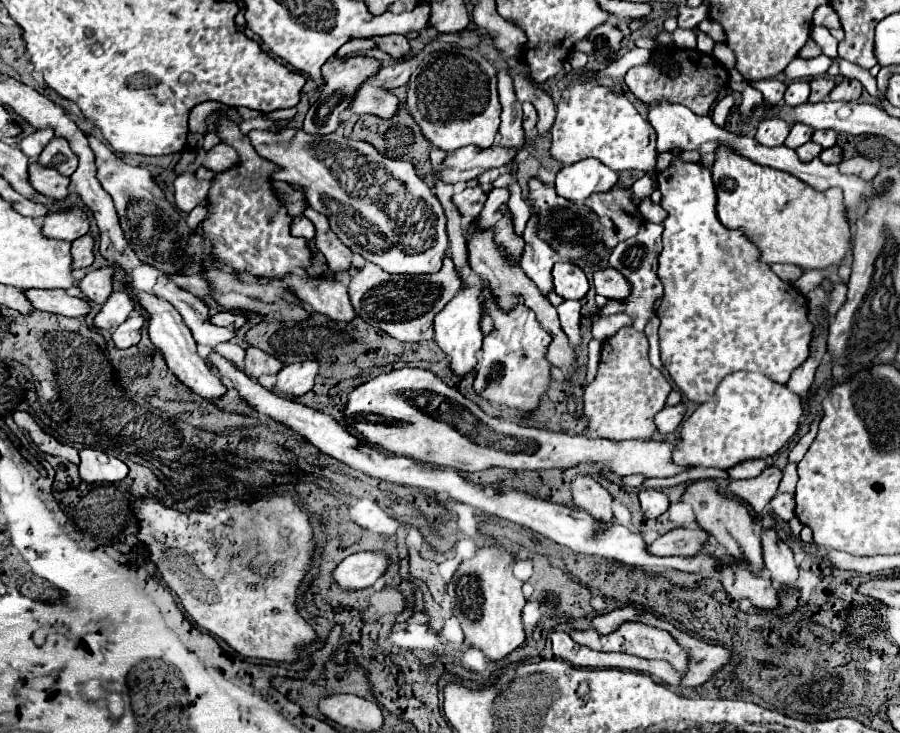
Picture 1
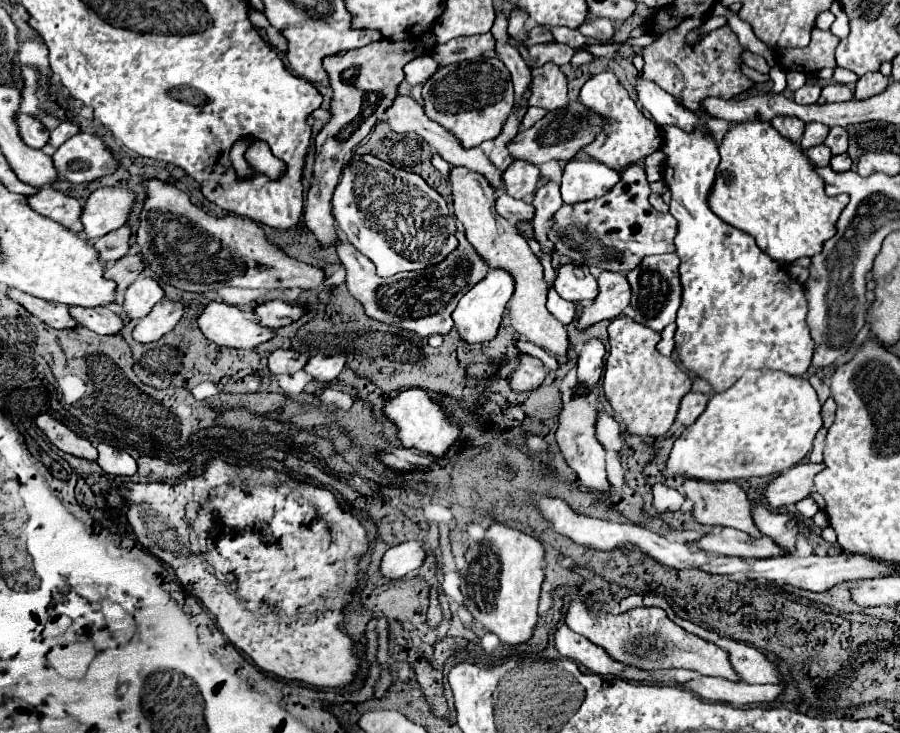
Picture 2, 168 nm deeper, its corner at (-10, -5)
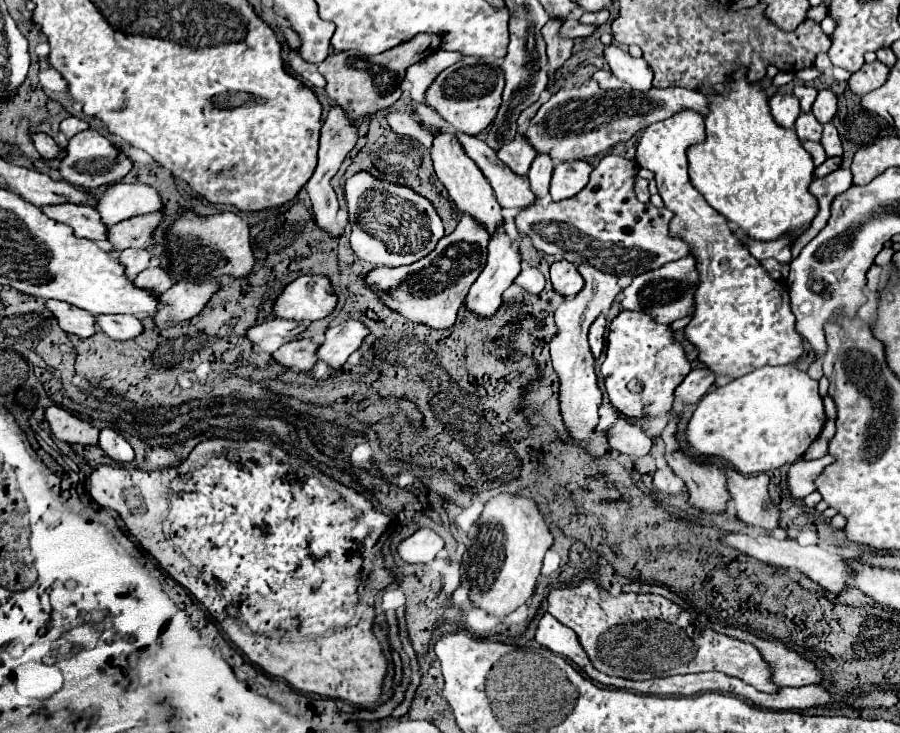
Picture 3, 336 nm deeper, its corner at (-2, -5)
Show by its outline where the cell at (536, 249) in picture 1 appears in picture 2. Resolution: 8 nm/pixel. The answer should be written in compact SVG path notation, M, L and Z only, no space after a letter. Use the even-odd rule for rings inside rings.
M554 181L540 183L534 195L534 237L540 243L540 249L544 255L552 257L556 253L554 243L548 239L548 233L554 227L554 213L560 209L558 207L558 195L560 195L560 185Z

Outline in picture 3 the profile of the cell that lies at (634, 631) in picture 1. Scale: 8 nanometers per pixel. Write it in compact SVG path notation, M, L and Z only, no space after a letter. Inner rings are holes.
M582 579L577 585L555 587L546 597L548 613L570 627L584 647L590 663L606 675L646 681L684 673L720 671L738 677L762 693L776 693L780 687L772 681L772 667L760 651L740 639L716 633L710 627L690 619L680 605L654 593L606 595L596 579Z

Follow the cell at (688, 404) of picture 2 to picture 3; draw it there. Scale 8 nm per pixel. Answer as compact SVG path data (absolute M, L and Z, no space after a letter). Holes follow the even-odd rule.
M696 367L696 369L692 369L692 371L688 373L688 377L678 385L676 395L680 397L680 401L682 401L684 405L696 403L696 401L702 399L702 395L708 393L708 389L712 387L714 379L716 379L716 377L714 377L714 373L712 373L710 369L706 369L706 367Z

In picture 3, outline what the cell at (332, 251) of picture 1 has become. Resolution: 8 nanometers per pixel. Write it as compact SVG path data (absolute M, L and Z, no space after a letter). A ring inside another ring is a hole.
M418 35L418 39L410 39L412 43L402 43L402 47L394 47L390 51L384 51L382 55L374 57L360 57L356 51L342 51L328 55L320 65L318 71L326 79L326 93L344 109L354 115L354 119L366 117L370 113L378 113L380 109L388 109L392 103L396 103L402 95L400 83L406 75L406 69L418 61L424 61L432 53L440 49L438 35Z

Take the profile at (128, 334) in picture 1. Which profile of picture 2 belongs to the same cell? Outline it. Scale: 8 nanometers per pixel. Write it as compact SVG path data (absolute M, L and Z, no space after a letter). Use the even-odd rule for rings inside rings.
M160 301L158 305L154 305L154 309L136 323L132 331L134 341L138 343L158 341L162 335L174 329L178 319L182 317L182 309L184 309L182 303L172 303L172 301Z

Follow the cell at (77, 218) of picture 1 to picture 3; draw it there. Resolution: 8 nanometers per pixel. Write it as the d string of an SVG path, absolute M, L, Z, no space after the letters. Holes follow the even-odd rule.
M116 183L106 189L100 197L96 211L102 215L102 221L112 227L134 215L154 213L164 207L160 193L144 183Z

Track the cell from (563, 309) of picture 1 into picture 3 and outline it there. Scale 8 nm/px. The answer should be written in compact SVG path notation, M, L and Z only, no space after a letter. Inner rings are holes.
M526 267L516 277L516 283L528 293L540 293L544 289L544 275L540 273L538 267Z

